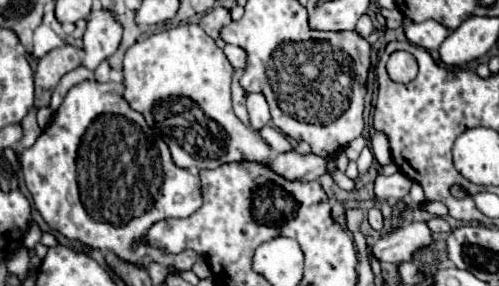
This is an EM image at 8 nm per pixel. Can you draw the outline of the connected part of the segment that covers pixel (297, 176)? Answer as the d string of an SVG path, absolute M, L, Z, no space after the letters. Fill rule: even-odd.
M291 151L291 153L279 153L271 163L269 167L289 179L289 181L311 181L311 179L317 179L319 175L325 175L325 165L327 161L335 161L335 155L329 155L329 157L319 157L319 155L301 155L297 151Z

